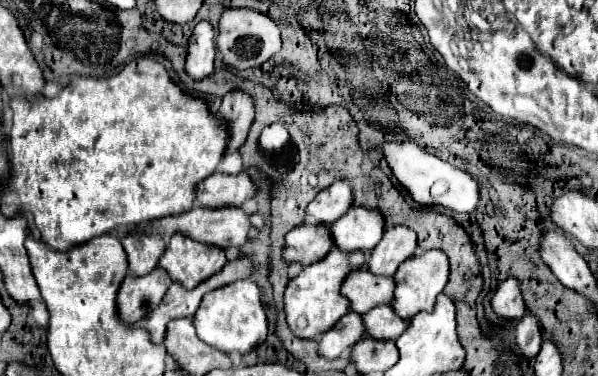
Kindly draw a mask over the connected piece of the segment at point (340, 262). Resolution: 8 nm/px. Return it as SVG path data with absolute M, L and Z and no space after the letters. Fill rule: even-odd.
M332 247L328 255L322 261L316 261L308 267L302 267L302 271L290 279L286 291L284 291L284 313L290 331L300 339L318 339L328 327L332 327L342 315L348 311L348 303L340 299L340 279L348 275L348 271L358 269L366 261L368 255L342 255L342 251L336 251Z

